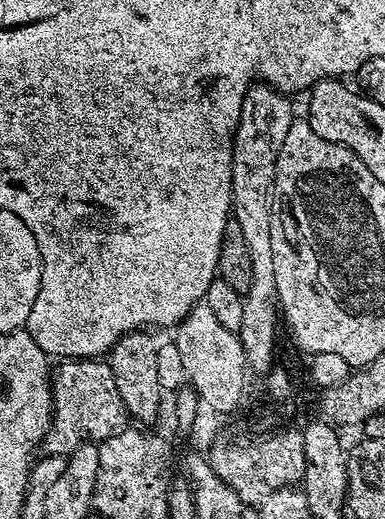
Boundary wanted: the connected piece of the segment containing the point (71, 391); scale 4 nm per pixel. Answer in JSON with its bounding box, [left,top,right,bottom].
[41,358,128,456]

